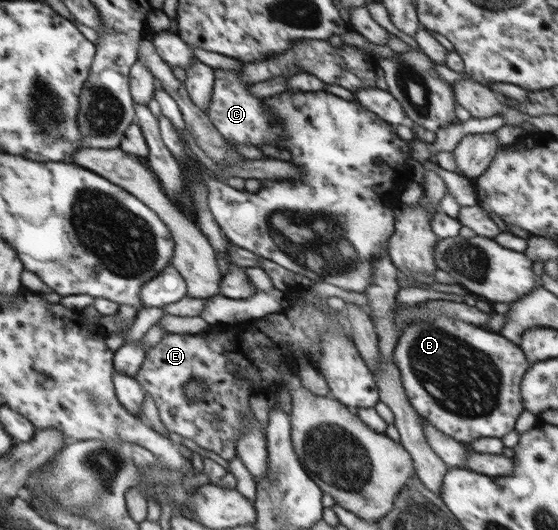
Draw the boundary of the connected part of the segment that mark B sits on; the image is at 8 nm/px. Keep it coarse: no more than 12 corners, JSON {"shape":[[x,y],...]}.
{"shape":[[444,316],[404,326],[393,361],[418,415],[501,439],[530,362]]}

